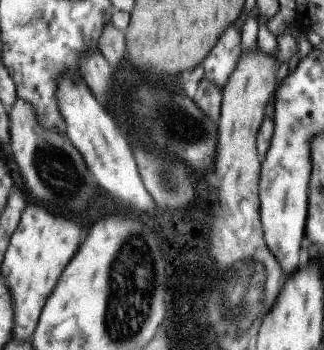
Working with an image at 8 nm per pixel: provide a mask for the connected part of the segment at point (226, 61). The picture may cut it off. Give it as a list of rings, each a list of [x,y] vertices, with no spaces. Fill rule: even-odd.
[[[232,28],[224,38],[220,38],[220,46],[208,54],[208,62],[204,62],[204,78],[214,82],[216,88],[222,88],[234,70],[241,54],[238,32]]]

